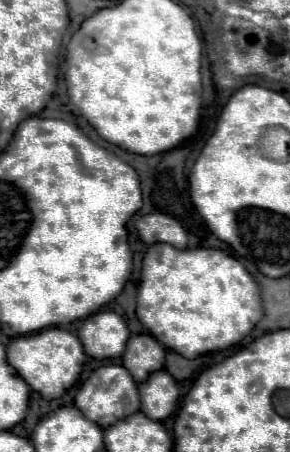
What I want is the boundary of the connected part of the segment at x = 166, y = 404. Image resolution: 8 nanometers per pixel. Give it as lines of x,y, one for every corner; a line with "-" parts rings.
161,369
155,371
147,381
139,385
139,395
141,395
141,411
147,413
153,421
163,421
167,419
179,403
179,389
173,377

